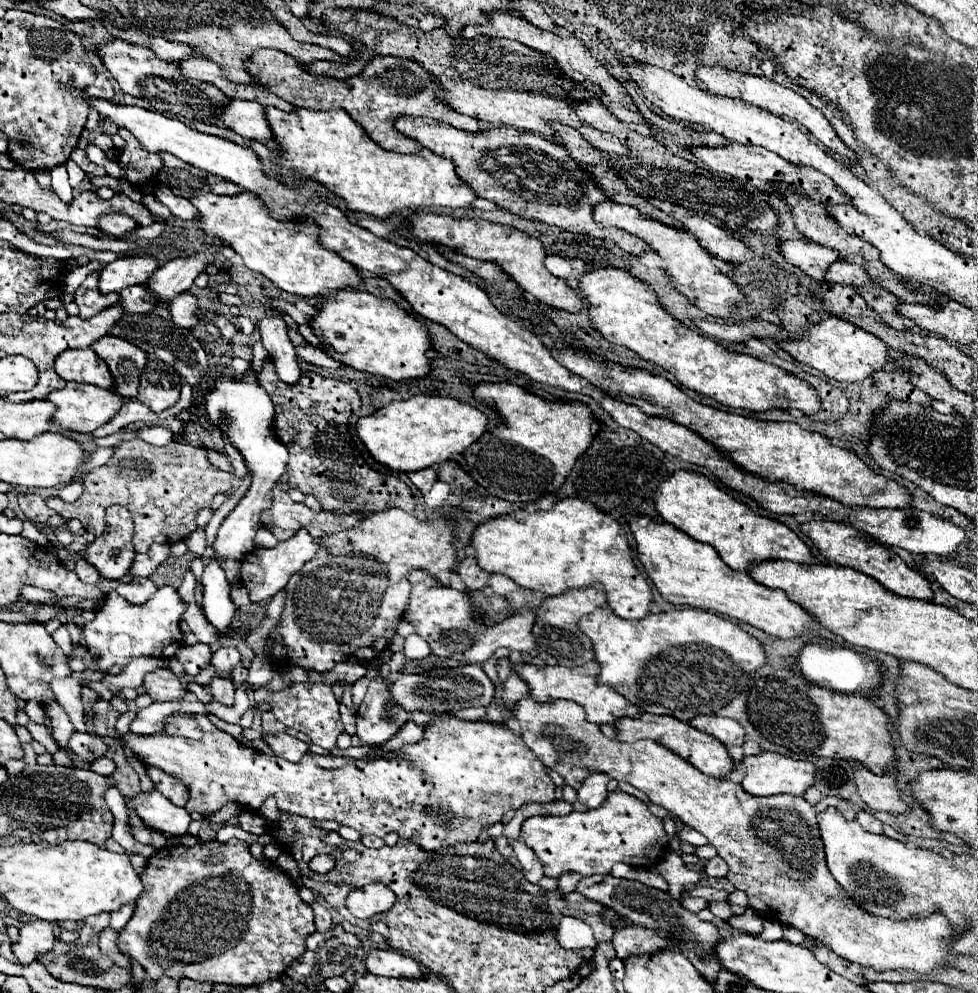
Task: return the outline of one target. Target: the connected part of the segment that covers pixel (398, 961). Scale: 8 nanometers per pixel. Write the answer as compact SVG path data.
M372 949L364 959L364 965L368 973L382 975L382 977L422 977L424 975L420 965L414 959L390 949Z

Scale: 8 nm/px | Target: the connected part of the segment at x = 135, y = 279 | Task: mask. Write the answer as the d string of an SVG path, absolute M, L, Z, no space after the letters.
M130 255L126 259L116 259L100 271L98 289L100 293L118 293L130 285L142 285L156 271L158 261L150 255Z

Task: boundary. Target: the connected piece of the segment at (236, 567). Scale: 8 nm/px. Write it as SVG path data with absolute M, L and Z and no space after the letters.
M227 558L222 566L224 568L224 573L226 573L226 577L228 577L228 581L234 585L234 583L238 581L238 577L240 577L240 561Z

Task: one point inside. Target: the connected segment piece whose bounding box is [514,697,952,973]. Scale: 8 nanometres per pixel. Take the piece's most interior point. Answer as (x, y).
(783, 871)

